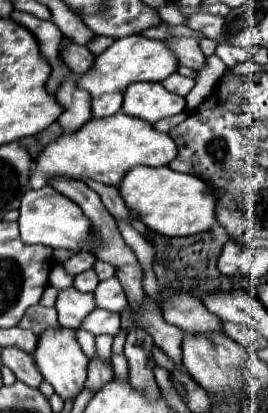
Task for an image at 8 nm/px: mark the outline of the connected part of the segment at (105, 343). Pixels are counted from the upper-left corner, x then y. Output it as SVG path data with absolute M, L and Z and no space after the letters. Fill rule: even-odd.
M108 334L99 335L95 339L97 355L107 363L111 363L113 340L114 337Z

